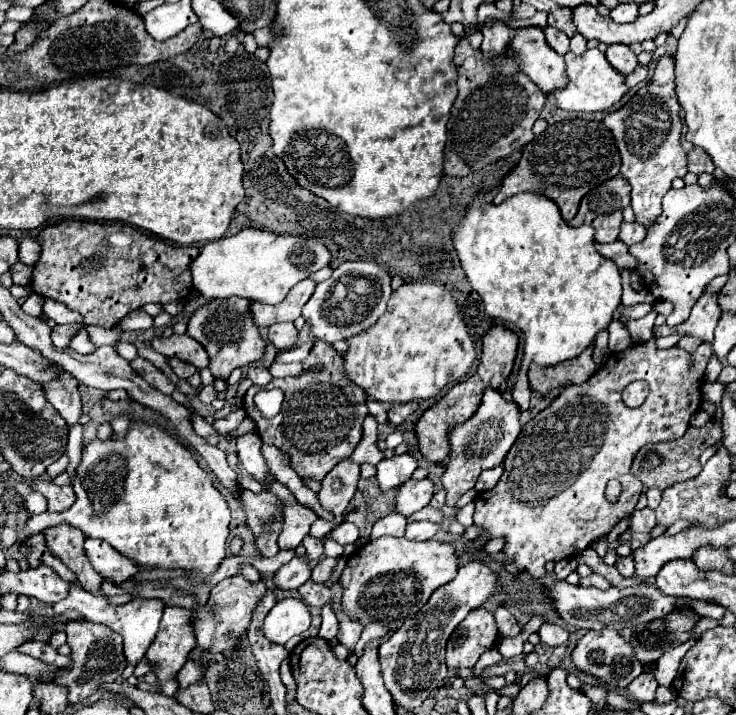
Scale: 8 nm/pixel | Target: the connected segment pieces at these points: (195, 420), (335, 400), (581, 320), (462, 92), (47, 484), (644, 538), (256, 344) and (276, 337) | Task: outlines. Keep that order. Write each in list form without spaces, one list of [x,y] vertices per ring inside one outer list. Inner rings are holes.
[[[194,414],[190,420],[192,420],[194,430],[196,430],[196,432],[198,432],[202,438],[208,438],[210,434],[216,434],[214,426],[210,426],[210,424],[208,424],[208,422],[206,422],[206,420],[200,416],[200,414]]]
[[[320,340],[314,342],[302,366],[310,368],[314,364],[322,364],[324,372],[302,372],[294,378],[272,380],[266,386],[252,386],[244,396],[244,412],[254,420],[264,444],[274,444],[290,454],[290,464],[302,478],[312,478],[320,482],[326,472],[330,472],[338,462],[350,458],[350,454],[362,440],[362,420],[366,418],[368,408],[366,392],[360,386],[352,384],[352,380],[348,380],[344,372],[344,358],[330,344],[324,344]],[[268,388],[280,388],[286,394],[280,414],[272,420],[262,418],[260,410],[254,404],[254,396],[260,390]]]
[[[530,192],[516,194],[498,206],[488,204],[484,198],[476,198],[468,206],[462,224],[454,230],[454,248],[472,288],[484,302],[486,314],[504,320],[508,326],[514,326],[524,334],[524,356],[512,386],[512,400],[521,412],[526,411],[532,395],[526,379],[528,366],[538,364],[546,368],[572,360],[594,342],[598,332],[610,326],[622,298],[620,270],[612,260],[596,252],[592,226],[570,228],[562,216],[558,216],[558,206],[552,200]]]
[[[466,36],[458,38],[454,64],[458,68],[458,98],[452,106],[452,116],[448,122],[448,142],[444,148],[444,174],[464,178],[482,170],[488,164],[498,162],[500,158],[510,156],[514,150],[522,148],[532,140],[532,124],[538,120],[542,112],[546,94],[540,92],[540,88],[532,84],[532,80],[528,80],[524,72],[520,72],[518,64],[512,58],[500,62],[484,62],[482,52],[474,50],[468,44]]]
[[[30,480],[30,488],[40,492],[48,500],[48,512],[62,512],[74,504],[74,490],[72,486],[56,486],[50,480]]]
[[[650,508],[636,510],[636,512],[632,512],[632,516],[628,518],[628,522],[630,522],[630,524],[628,524],[626,532],[632,534],[630,542],[632,542],[632,550],[636,550],[636,548],[644,546],[644,544],[650,540],[648,534],[650,534],[650,530],[656,526],[654,510],[650,510]]]
[[[224,298],[210,300],[204,308],[198,308],[188,322],[188,336],[198,340],[210,356],[210,372],[214,380],[228,380],[230,372],[238,366],[248,366],[264,354],[264,340],[252,322],[248,312],[250,300],[244,298]]]
[[[282,322],[274,324],[268,328],[268,340],[278,348],[278,350],[288,350],[296,344],[298,330],[294,328],[294,322]]]

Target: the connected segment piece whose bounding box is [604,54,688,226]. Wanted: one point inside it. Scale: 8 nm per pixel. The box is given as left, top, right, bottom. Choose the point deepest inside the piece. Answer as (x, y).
(647, 129)

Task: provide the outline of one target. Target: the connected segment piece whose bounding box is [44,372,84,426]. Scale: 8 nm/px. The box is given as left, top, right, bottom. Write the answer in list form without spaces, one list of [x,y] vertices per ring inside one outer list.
[[[64,372],[60,380],[54,380],[44,386],[46,398],[52,402],[52,406],[60,412],[60,416],[68,422],[68,426],[80,424],[82,418],[82,402],[78,394],[78,380]]]

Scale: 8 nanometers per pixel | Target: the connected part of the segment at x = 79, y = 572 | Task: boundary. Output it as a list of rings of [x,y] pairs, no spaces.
[[[58,524],[58,526],[52,526],[52,528],[46,528],[44,530],[44,536],[46,536],[46,546],[48,550],[60,558],[80,580],[82,588],[88,590],[92,596],[102,596],[106,598],[110,604],[124,604],[128,602],[132,596],[106,596],[102,592],[102,576],[94,572],[94,568],[90,566],[90,562],[86,560],[84,556],[84,534],[70,526],[70,524]]]

